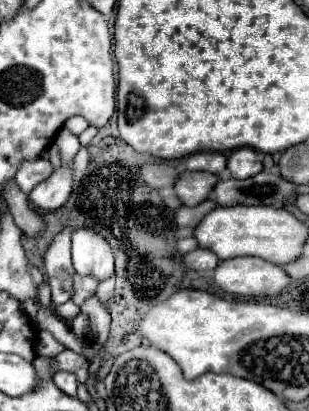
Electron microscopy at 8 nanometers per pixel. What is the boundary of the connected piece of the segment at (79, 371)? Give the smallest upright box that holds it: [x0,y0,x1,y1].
[51,349,89,383]

